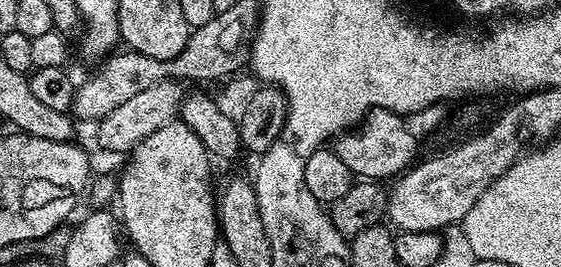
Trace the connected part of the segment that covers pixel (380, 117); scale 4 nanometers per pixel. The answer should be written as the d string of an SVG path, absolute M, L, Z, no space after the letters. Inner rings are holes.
M370 109L359 127L342 132L335 141L339 159L347 163L357 179L396 178L418 160L417 145L419 138L411 135L406 118L389 109Z

